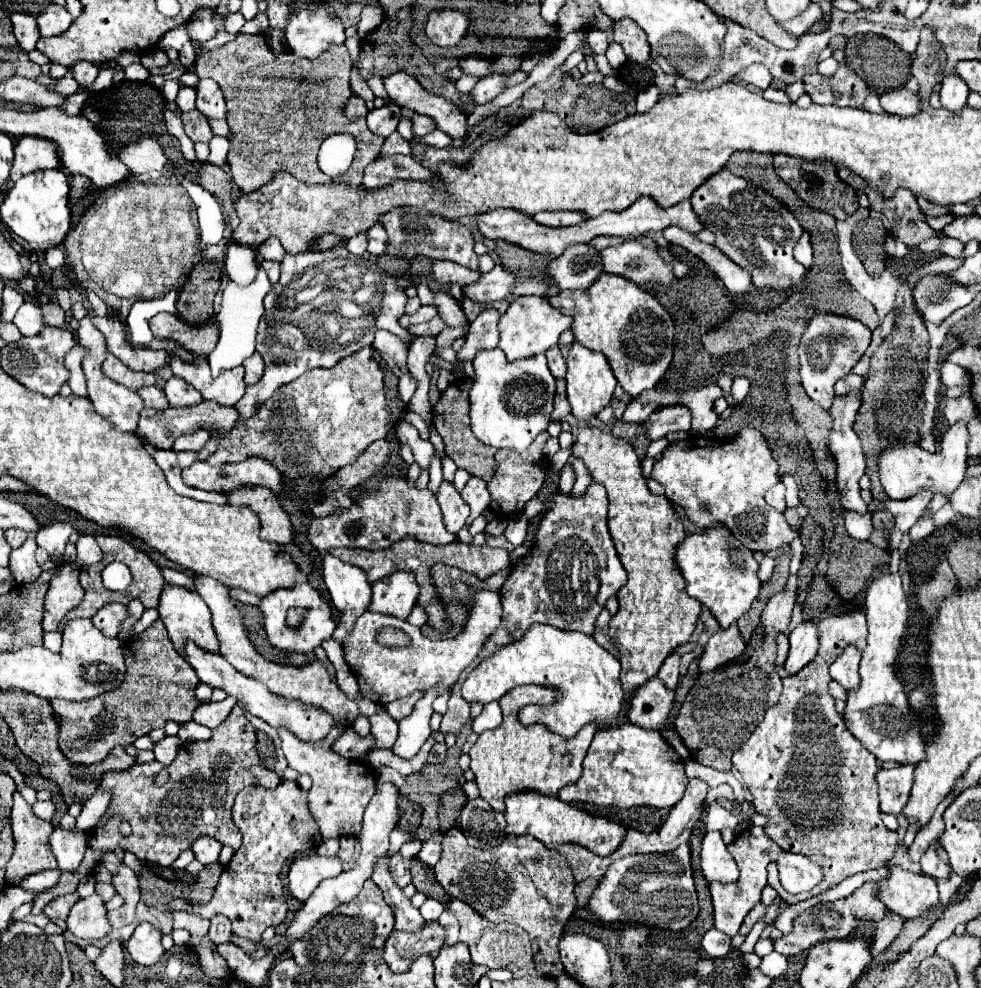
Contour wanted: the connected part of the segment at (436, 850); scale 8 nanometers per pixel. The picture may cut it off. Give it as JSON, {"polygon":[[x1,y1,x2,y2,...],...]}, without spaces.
{"polygon":[[436,829,436,831,430,835,430,839,424,841,420,853,416,855,422,863,434,867,434,863,440,859,440,851,442,851,442,835,444,835,444,831,442,831,442,829]]}

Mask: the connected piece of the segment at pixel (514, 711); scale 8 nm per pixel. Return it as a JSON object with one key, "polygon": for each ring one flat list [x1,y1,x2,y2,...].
{"polygon":[[538,685,514,687,500,699,500,707,504,713,502,725,492,731,480,733,478,741,470,749,470,759,472,759,470,769,476,775,480,797,486,799,492,805,492,809,502,811,504,797,510,793,536,789,544,795,556,795,564,785,570,785,580,777,582,759,592,743,594,733,598,731,594,723,584,725,576,737,564,739,562,735,556,735,554,731,542,725,522,727,518,719,518,711,522,707,526,705,548,707,550,703,556,703,556,699,560,699,560,691,550,687,538,687]]}

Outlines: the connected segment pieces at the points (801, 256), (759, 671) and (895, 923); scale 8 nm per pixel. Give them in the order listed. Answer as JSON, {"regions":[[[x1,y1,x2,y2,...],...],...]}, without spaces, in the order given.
{"regions":[[[804,233,800,237,800,241,796,243,796,261,804,263,804,267,810,267,812,265,812,247,810,247,808,233]],[[788,589,776,593,762,611,762,627,766,631,762,647,756,649,756,653,746,663,732,663,726,669,708,671,708,675,700,675,692,685,674,721,674,727,684,739,692,759,698,763,720,771,730,769,734,751,740,749,744,741,748,741,748,735,752,735,756,725,764,719,764,713,778,701,782,693,782,679,776,669,774,637,788,629,794,603,796,593,790,593]],[[890,911,876,927,876,933,874,933,874,945,872,945,872,955,876,957,878,953,882,953,896,937,898,933,902,931,906,919,902,915,896,915,894,911]]]}

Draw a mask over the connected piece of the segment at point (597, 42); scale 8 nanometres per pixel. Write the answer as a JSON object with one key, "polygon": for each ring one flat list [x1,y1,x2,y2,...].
{"polygon":[[592,29,588,31,588,43,596,55,604,55,608,49,608,33,600,29]]}

